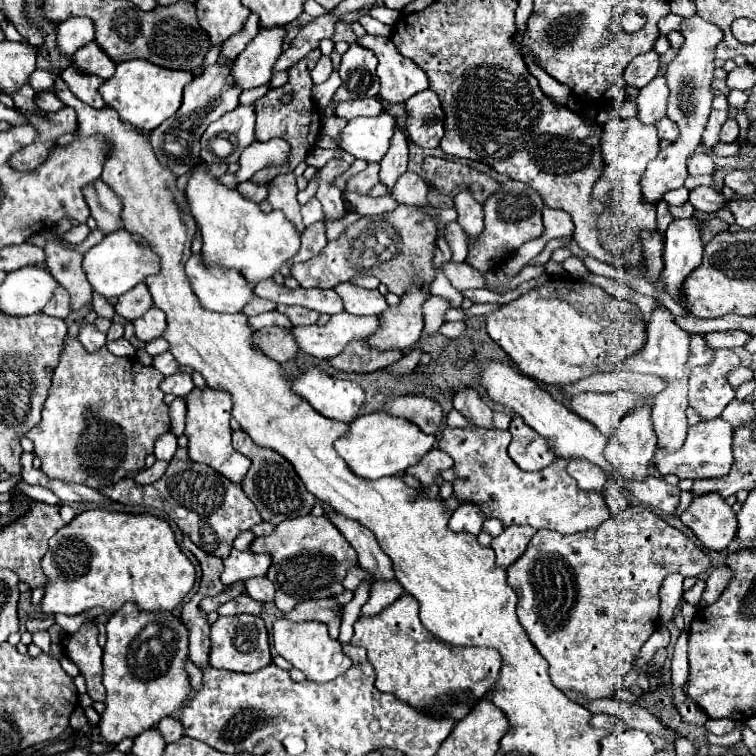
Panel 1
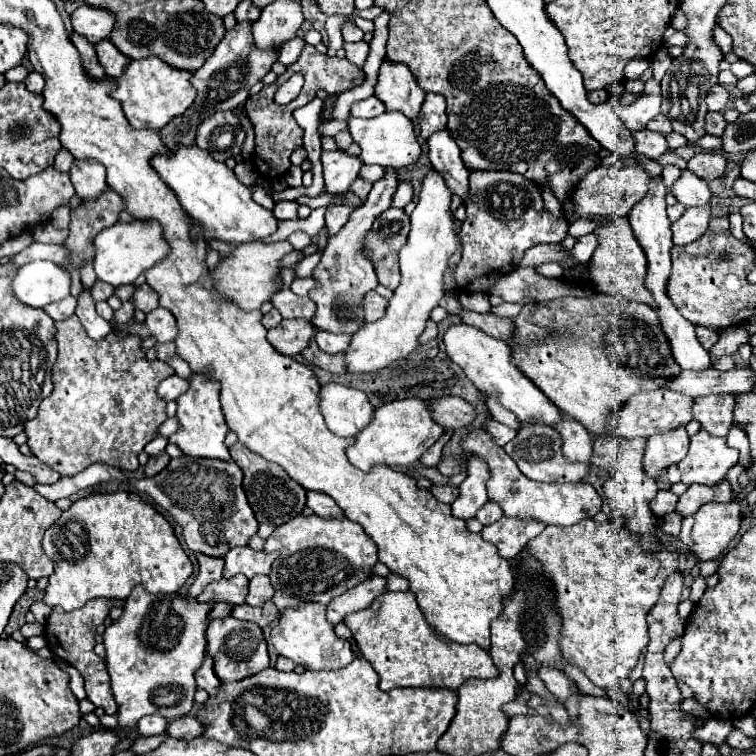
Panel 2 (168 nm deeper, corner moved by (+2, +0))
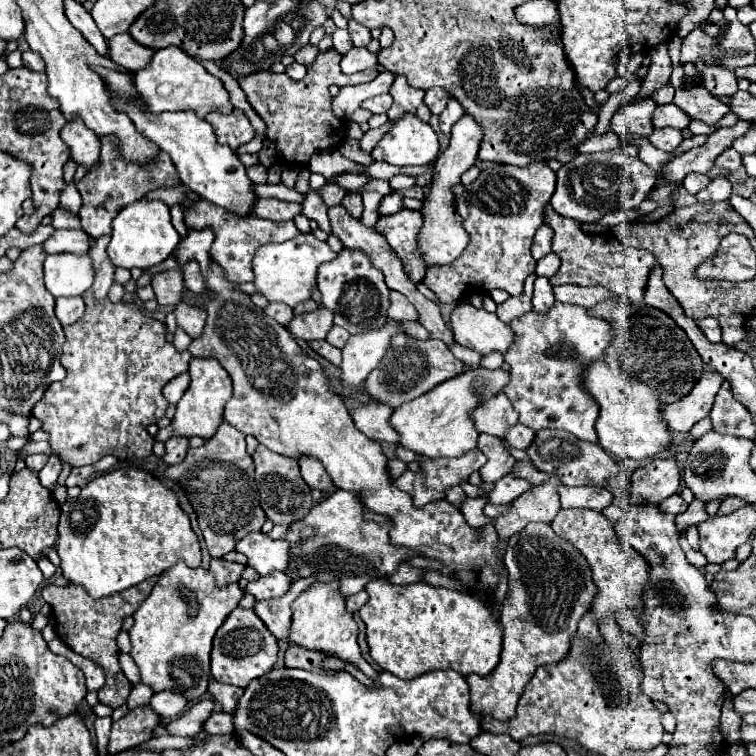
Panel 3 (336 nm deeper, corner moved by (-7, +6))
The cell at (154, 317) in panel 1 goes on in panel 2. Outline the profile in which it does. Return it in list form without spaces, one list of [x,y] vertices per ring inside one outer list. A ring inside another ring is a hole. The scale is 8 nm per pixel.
[[[158,307],[154,311],[150,311],[146,315],[146,327],[150,329],[150,333],[160,341],[160,343],[166,343],[166,341],[174,341],[176,339],[176,319],[170,311],[166,311],[164,307]]]

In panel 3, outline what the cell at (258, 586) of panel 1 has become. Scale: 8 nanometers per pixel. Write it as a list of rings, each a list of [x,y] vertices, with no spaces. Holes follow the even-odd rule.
[[[273,571],[265,577],[259,577],[257,581],[247,583],[247,593],[251,593],[257,601],[261,599],[271,599],[271,597],[281,597],[291,585],[291,579],[283,571]]]

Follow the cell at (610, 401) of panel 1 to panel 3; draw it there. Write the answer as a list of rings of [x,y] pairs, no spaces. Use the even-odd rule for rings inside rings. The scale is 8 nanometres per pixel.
[[[705,371],[691,393],[687,393],[675,403],[665,403],[661,409],[661,417],[667,423],[669,431],[689,433],[689,429],[697,421],[707,417],[721,383],[723,383],[723,377],[719,373]]]

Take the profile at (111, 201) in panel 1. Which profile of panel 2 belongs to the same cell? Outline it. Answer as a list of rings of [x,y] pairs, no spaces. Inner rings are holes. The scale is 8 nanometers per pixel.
[[[74,159],[70,167],[70,179],[80,199],[96,199],[108,187],[106,169],[102,163],[78,163],[78,159]]]

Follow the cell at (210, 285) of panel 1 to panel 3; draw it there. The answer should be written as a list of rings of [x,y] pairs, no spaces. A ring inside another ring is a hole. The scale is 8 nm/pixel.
[[[311,233],[299,235],[283,243],[261,245],[251,263],[253,275],[255,275],[253,285],[257,287],[257,293],[261,293],[267,301],[295,307],[299,301],[305,301],[311,297],[311,287],[317,277],[317,267],[323,261],[331,261],[331,257],[335,257],[335,253],[329,249],[329,245],[315,239]]]

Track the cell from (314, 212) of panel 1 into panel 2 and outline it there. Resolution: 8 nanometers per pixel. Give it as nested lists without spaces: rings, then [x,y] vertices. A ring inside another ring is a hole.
[[[342,149],[322,151],[322,167],[326,179],[326,193],[346,193],[350,183],[358,177],[360,167],[364,165],[356,155],[348,155]]]

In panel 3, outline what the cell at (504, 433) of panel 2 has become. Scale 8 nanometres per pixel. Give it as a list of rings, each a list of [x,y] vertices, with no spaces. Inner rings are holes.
[[[521,423],[509,427],[509,429],[507,429],[507,435],[505,435],[505,439],[507,439],[513,447],[517,447],[517,449],[527,449],[527,445],[531,445],[533,437],[535,437],[535,431],[529,429],[529,427],[525,427],[525,425],[521,425]]]

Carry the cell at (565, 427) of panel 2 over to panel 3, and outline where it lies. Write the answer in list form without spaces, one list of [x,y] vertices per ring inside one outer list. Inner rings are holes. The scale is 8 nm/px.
[[[555,303],[553,309],[545,315],[541,313],[527,313],[511,323],[511,329],[515,331],[515,349],[507,353],[505,361],[511,365],[511,381],[503,389],[509,401],[513,403],[515,411],[519,413],[519,423],[531,427],[533,431],[553,427],[553,429],[563,429],[573,435],[577,435],[583,441],[597,443],[597,433],[595,433],[595,421],[599,415],[597,403],[581,389],[581,369],[583,363],[589,363],[593,359],[601,359],[605,347],[611,341],[611,329],[609,323],[587,315],[587,311],[579,305],[569,305],[569,303]]]

